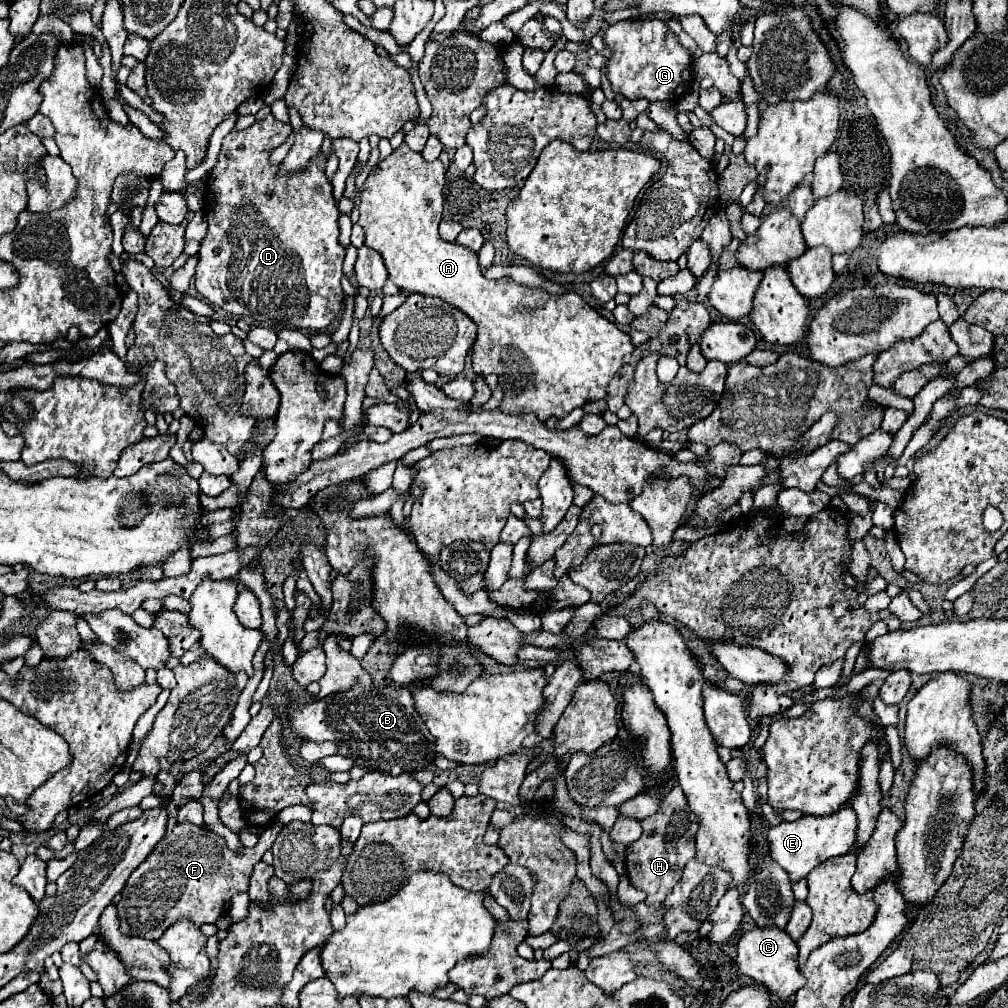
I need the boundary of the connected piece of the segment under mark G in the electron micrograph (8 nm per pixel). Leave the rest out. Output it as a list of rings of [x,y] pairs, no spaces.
[[[646,19],[646,21],[620,21],[608,27],[604,35],[606,47],[612,51],[606,63],[606,77],[614,89],[614,93],[622,93],[628,99],[644,97],[648,101],[678,101],[688,91],[692,83],[692,53],[678,43],[678,37],[668,29],[668,25],[660,19]]]

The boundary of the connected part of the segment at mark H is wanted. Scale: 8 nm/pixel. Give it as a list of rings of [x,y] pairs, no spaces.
[[[676,785],[672,787],[658,809],[658,813],[650,815],[642,821],[642,837],[630,845],[630,851],[626,847],[626,875],[630,883],[636,889],[642,889],[646,893],[646,905],[652,909],[662,909],[664,899],[672,893],[674,885],[682,877],[682,869],[688,859],[696,855],[696,831],[698,831],[698,817],[690,811],[684,791]]]

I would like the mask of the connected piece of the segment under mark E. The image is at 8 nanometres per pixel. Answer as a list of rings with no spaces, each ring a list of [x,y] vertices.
[[[842,805],[832,815],[818,815],[818,817],[804,815],[792,823],[782,821],[768,831],[770,855],[782,869],[788,871],[792,881],[798,881],[800,877],[806,877],[816,865],[820,865],[828,857],[848,853],[856,841],[856,829],[858,829],[858,819],[850,805]]]

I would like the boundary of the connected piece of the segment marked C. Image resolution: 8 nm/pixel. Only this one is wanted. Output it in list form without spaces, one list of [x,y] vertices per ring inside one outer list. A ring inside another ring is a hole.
[[[774,925],[754,927],[746,931],[738,941],[736,963],[740,963],[740,971],[744,975],[766,985],[774,995],[784,1001],[790,1001],[790,995],[794,995],[796,989],[804,985],[804,977],[798,971],[798,945],[784,929]]]

